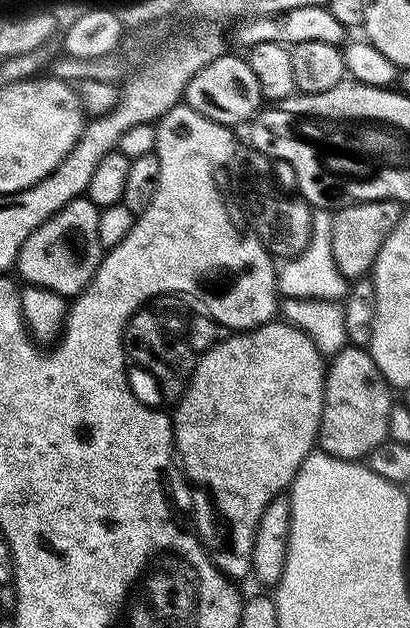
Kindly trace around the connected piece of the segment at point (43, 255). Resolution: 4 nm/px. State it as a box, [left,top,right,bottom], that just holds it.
[16,199,104,298]

